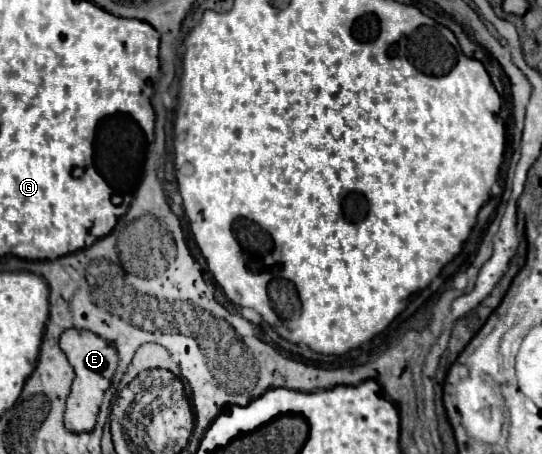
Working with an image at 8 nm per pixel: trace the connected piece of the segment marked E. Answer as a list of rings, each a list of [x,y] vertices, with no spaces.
[[[66,329],[60,337],[60,349],[66,353],[70,365],[76,371],[76,379],[72,383],[72,391],[68,395],[66,403],[66,413],[64,413],[64,423],[68,431],[82,433],[82,431],[92,431],[96,425],[98,409],[104,397],[104,391],[110,387],[112,375],[118,367],[118,353],[114,345],[90,331],[80,331],[80,329]]]

